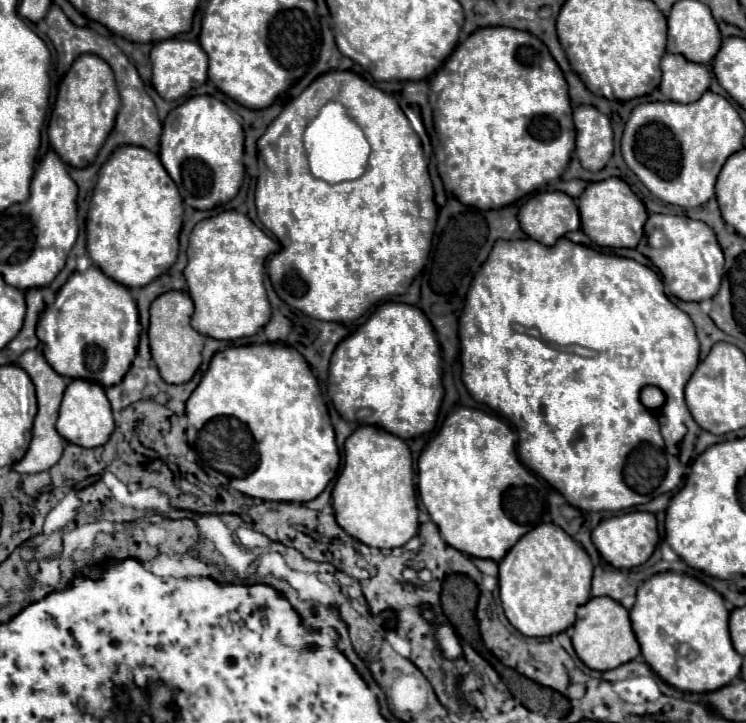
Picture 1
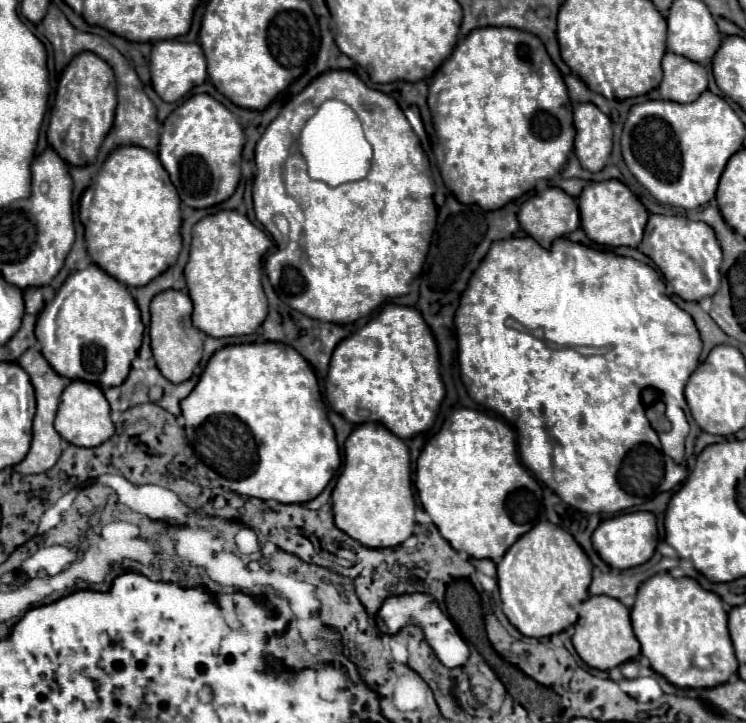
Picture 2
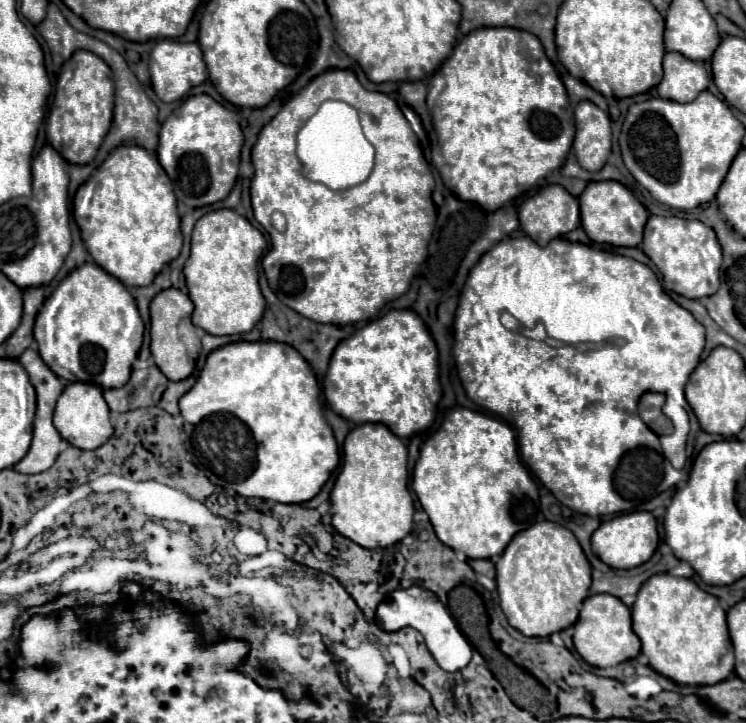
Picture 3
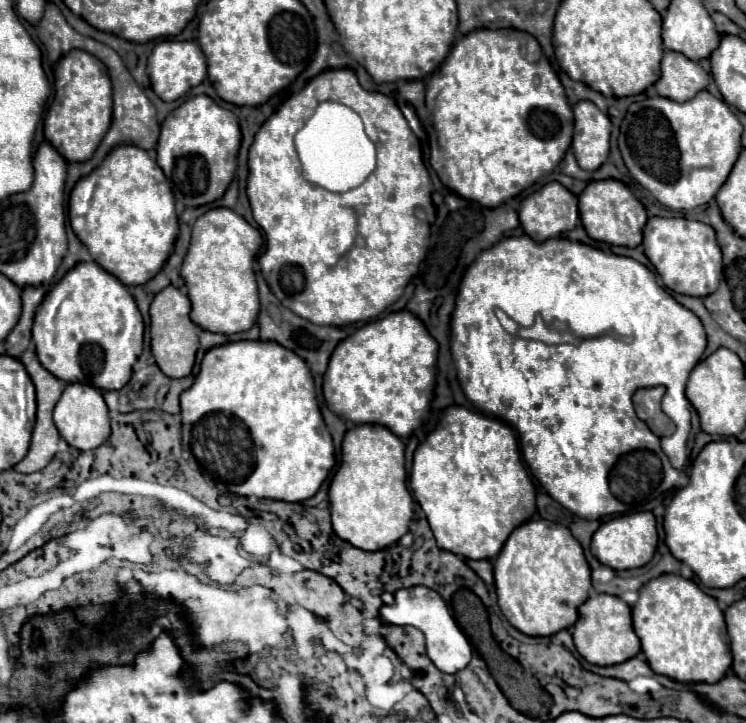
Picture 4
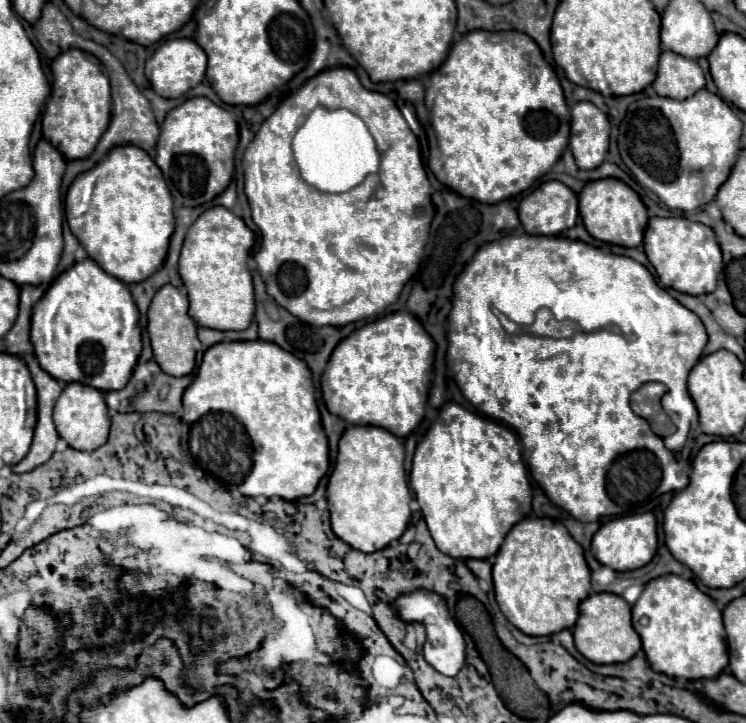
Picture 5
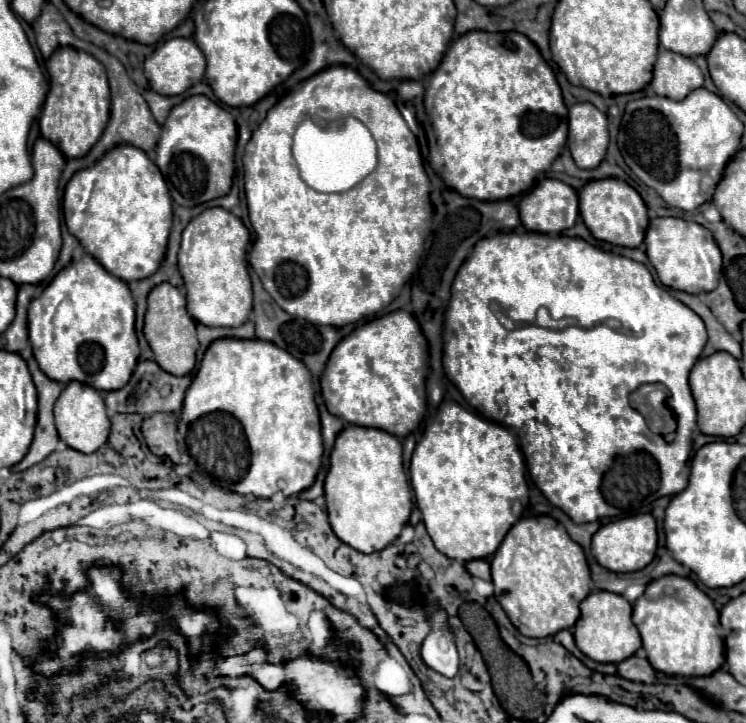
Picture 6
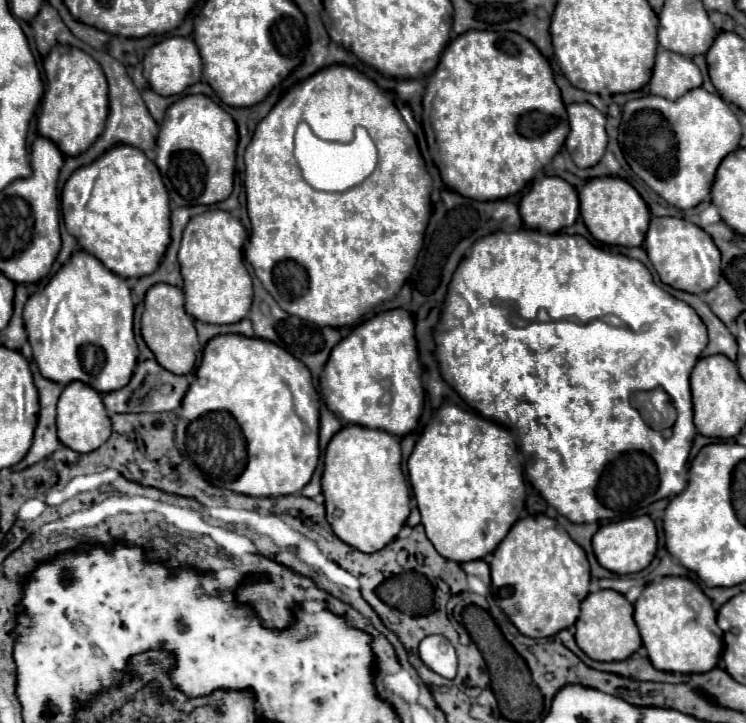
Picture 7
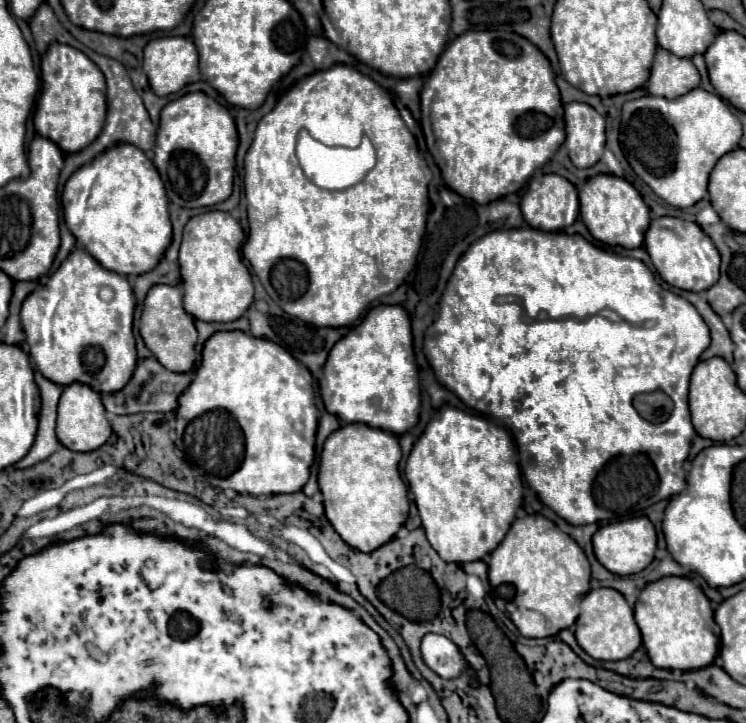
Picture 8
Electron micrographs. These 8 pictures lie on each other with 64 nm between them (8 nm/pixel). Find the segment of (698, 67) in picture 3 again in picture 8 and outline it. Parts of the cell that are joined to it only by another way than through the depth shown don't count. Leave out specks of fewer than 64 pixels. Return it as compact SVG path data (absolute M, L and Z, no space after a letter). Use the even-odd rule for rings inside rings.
M658 48L652 76L648 80L648 92L662 98L678 98L700 86L700 74L690 58L674 56L672 52Z

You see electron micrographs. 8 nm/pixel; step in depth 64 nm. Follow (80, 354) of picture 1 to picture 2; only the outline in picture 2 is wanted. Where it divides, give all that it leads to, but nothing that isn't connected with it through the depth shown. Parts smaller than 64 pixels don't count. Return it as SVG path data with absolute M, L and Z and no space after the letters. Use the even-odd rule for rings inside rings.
M96 264L72 272L56 292L56 298L44 306L36 322L36 338L48 364L64 378L92 382L102 388L120 386L126 380L142 334L140 310L128 288Z

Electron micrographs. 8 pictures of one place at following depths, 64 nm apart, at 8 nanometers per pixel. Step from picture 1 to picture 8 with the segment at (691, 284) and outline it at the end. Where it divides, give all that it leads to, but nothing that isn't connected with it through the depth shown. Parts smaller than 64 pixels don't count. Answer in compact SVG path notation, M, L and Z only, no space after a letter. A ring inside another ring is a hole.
M670 216L652 220L646 232L644 248L650 254L650 260L660 278L670 286L702 292L714 286L720 276L720 254L712 244L710 236L706 236L694 222L682 222Z

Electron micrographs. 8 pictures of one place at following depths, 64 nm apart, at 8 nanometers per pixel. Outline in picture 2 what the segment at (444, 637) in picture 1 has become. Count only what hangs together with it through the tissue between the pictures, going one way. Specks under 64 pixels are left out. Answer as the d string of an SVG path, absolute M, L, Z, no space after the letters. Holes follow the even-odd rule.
M406 594L406 596L392 596L384 602L384 606L380 608L378 616L384 620L386 624L386 632L388 634L396 634L402 626L406 624L416 624L424 630L426 640L430 642L432 650L436 652L438 660L448 666L448 668L456 668L456 666L464 666L464 662L468 660L468 646L466 642L460 638L458 630L454 628L452 620L438 608L438 604L432 600L432 596L428 594Z

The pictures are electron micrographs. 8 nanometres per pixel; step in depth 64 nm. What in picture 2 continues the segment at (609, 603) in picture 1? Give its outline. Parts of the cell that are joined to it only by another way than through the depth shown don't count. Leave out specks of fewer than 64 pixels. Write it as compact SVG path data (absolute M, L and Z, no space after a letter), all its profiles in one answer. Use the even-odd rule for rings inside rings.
M590 596L586 602L582 602L578 612L578 622L574 624L574 636L572 644L578 652L578 656L590 666L598 670L610 670L616 668L628 660L634 660L640 656L640 642L636 640L630 624L630 612L628 608L610 596Z

